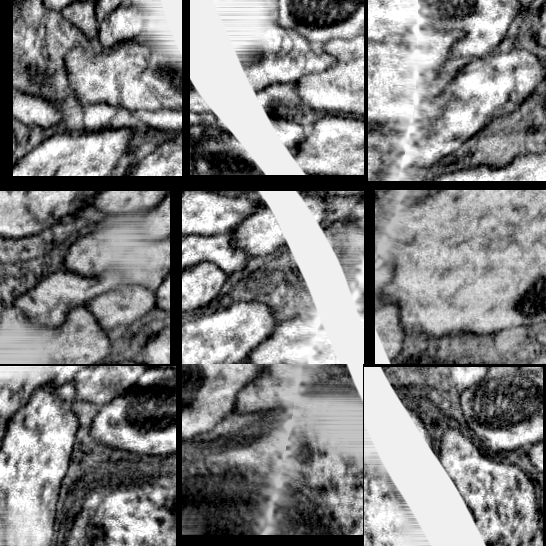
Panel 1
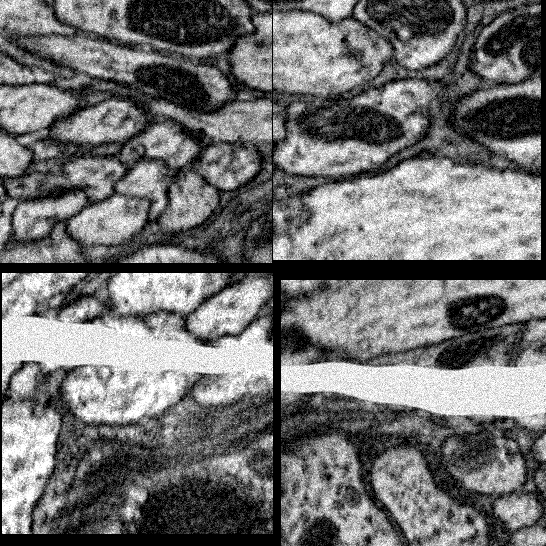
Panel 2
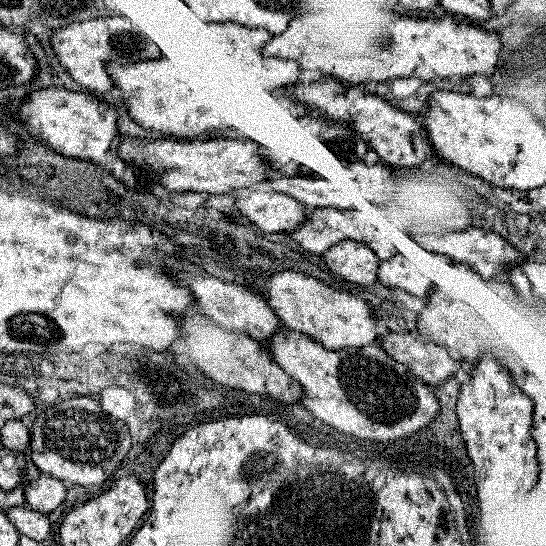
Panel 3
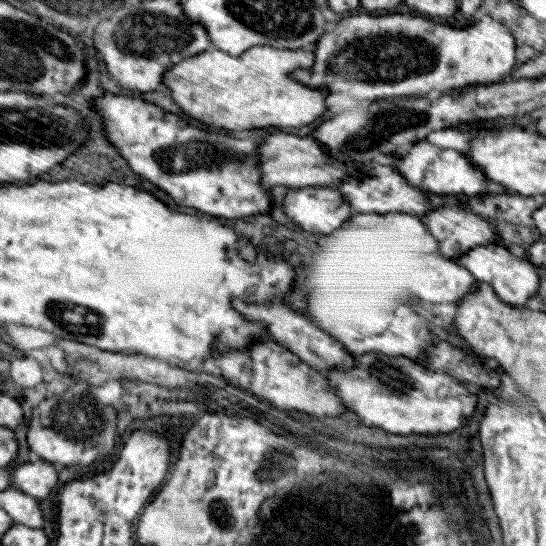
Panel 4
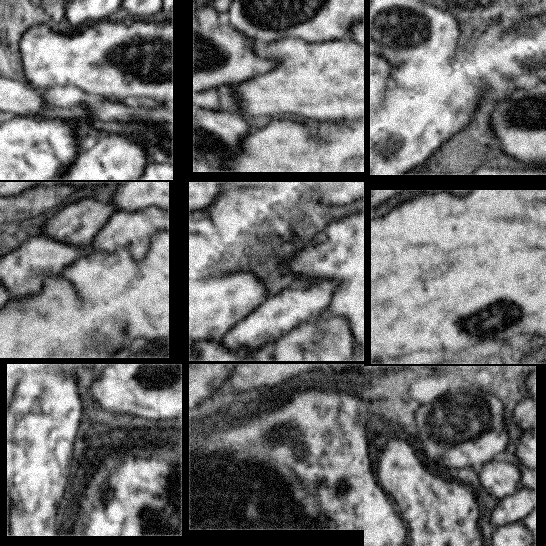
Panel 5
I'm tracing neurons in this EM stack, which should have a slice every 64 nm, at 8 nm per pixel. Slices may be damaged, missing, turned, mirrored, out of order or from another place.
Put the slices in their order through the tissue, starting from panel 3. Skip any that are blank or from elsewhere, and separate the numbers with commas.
3, 1, 5, 4, 2

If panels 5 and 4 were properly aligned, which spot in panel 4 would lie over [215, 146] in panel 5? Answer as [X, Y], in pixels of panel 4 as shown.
[335, 153]

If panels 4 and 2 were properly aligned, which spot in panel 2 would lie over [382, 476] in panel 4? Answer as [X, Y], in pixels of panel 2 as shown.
[157, 467]

